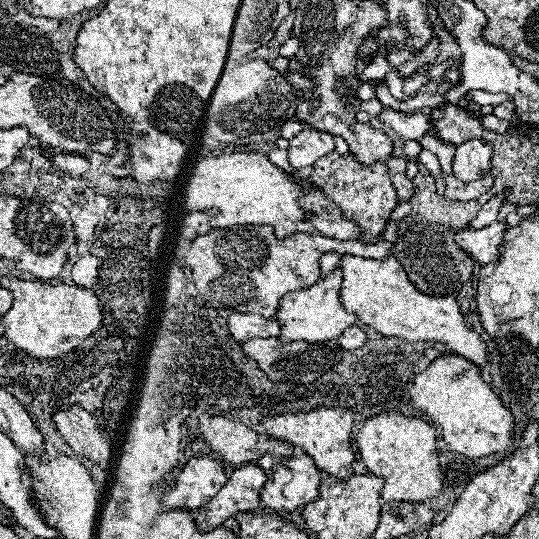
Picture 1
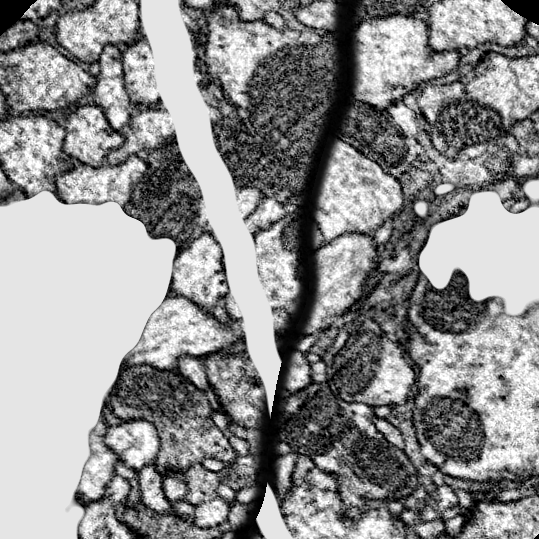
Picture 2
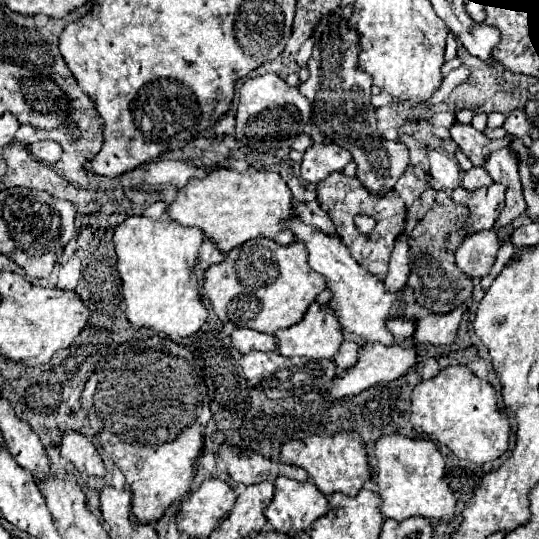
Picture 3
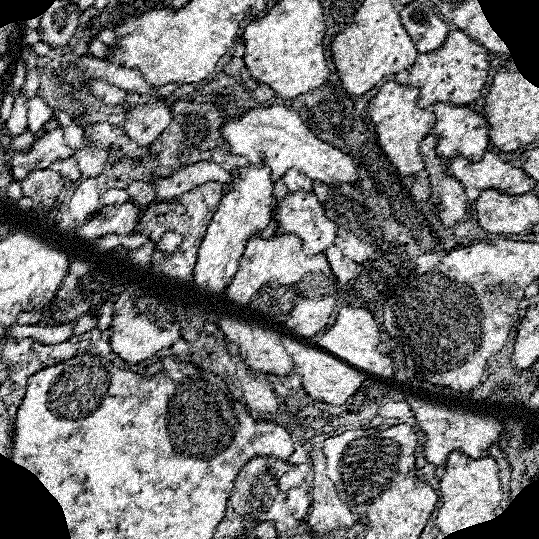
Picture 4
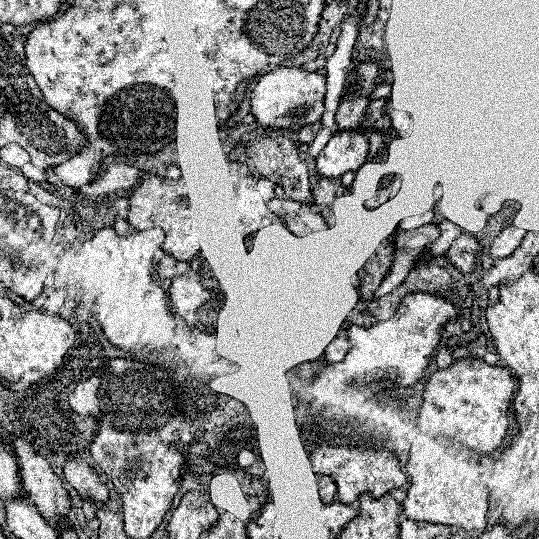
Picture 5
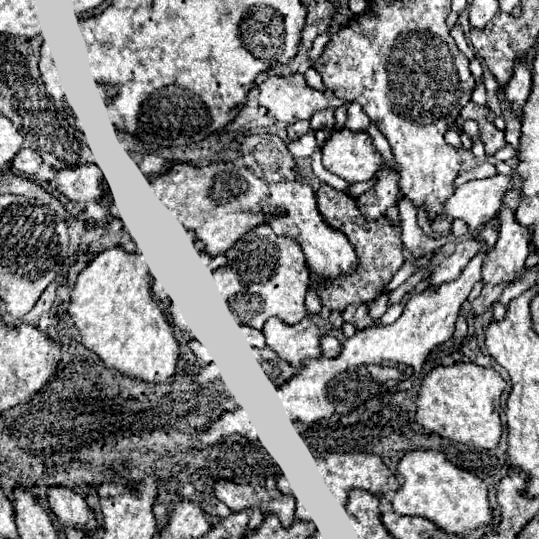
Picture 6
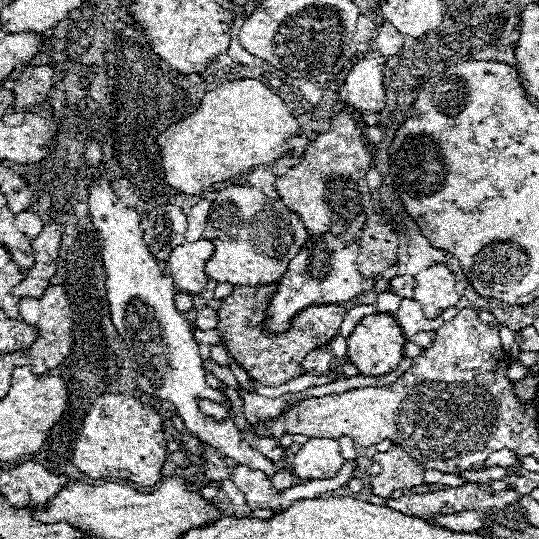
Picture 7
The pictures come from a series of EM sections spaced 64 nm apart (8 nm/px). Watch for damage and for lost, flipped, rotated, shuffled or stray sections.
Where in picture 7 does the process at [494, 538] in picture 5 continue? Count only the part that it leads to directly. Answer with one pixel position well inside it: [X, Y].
[26, 484]

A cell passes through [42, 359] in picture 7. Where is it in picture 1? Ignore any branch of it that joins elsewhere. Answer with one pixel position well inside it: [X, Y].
[324, 433]

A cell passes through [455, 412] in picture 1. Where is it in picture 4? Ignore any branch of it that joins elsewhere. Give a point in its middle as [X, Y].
[284, 48]

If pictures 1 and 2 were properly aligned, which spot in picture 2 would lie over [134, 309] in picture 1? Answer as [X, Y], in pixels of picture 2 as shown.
[350, 128]

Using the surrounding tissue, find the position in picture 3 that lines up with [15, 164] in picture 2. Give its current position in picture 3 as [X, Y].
[370, 531]

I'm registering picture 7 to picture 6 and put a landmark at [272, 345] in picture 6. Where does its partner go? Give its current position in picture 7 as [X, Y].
[187, 252]

